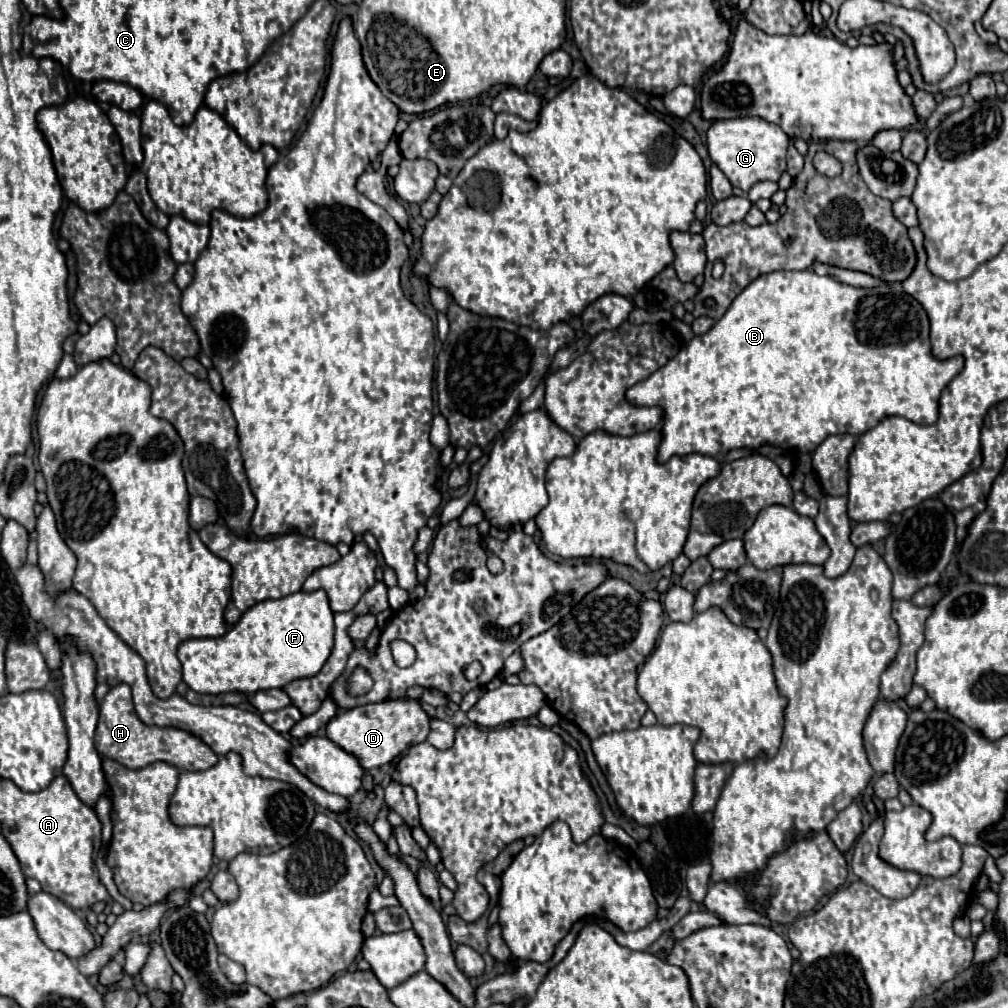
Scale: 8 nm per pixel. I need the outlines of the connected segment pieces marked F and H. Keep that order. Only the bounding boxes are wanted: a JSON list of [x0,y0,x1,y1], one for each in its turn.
[[178,590,334,694],[96,684,218,770]]

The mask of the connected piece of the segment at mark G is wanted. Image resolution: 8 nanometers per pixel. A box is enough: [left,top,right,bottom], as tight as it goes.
[708,118,790,192]

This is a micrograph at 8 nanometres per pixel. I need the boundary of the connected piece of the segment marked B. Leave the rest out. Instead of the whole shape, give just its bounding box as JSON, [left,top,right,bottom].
[626,270,964,462]

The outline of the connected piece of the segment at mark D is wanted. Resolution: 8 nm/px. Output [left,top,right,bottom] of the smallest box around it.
[326,698,430,770]

